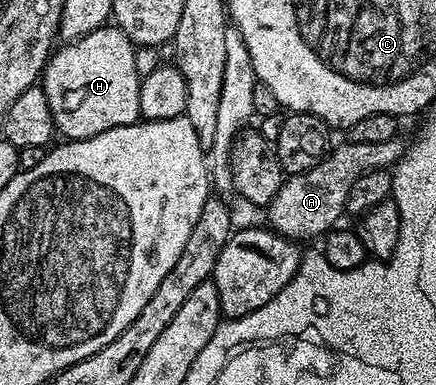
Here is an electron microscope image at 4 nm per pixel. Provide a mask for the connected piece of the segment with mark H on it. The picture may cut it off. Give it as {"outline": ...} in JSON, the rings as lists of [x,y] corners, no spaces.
{"outline":[[[107,25],[84,37],[67,42],[55,50],[46,60],[46,70],[40,76],[44,97],[48,97],[48,109],[52,109],[54,125],[59,136],[71,139],[96,137],[108,129],[132,125],[140,119],[140,76],[134,60],[135,44],[131,43],[116,25]]]}

